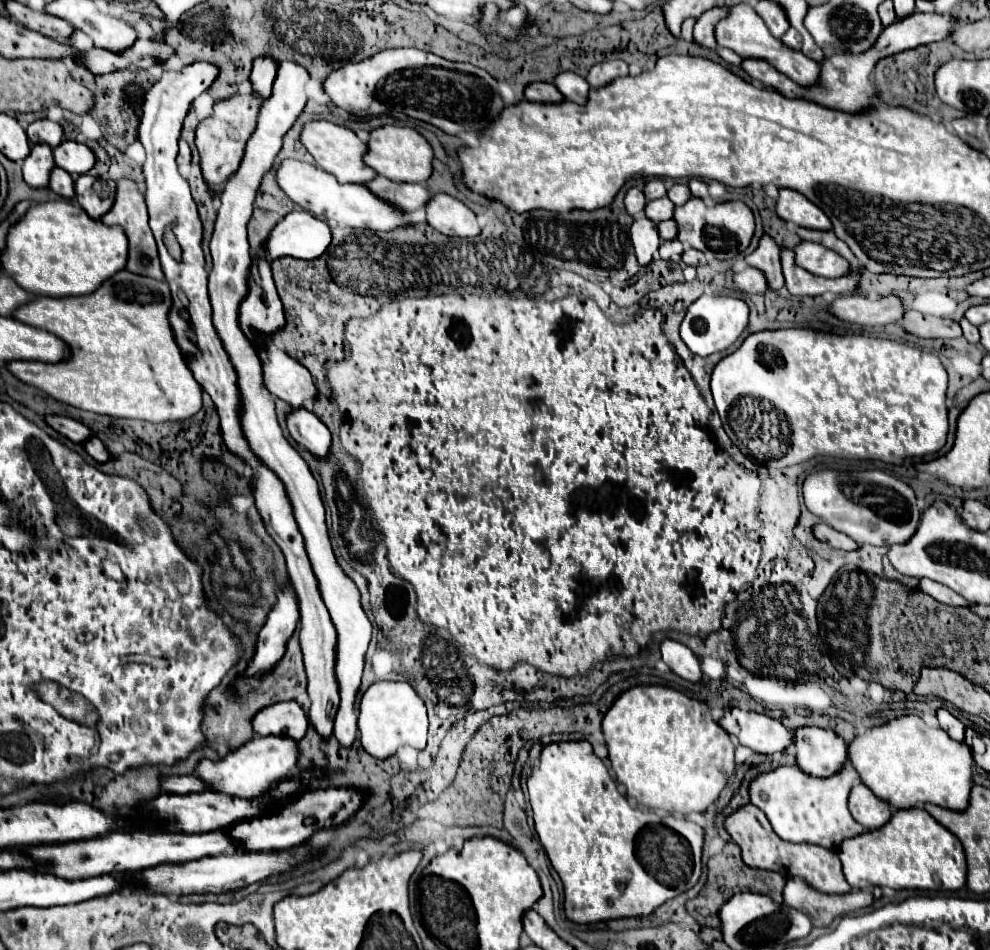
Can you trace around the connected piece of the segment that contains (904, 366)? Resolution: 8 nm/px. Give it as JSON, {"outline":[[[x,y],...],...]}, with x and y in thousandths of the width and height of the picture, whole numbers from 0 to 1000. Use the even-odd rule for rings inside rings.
{"outline":[[[823,346],[765,348],[759,351],[742,372],[722,384],[718,412],[736,462],[751,479],[769,489],[779,481],[787,481],[783,487],[805,489],[825,479],[886,483],[908,489],[914,481],[946,477],[957,464],[957,391],[946,374],[898,357],[845,353]],[[767,365],[781,367],[783,386],[771,380]]]}

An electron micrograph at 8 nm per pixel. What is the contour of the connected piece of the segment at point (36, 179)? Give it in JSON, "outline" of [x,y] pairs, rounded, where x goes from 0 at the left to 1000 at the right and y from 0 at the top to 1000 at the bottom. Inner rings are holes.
{"outline":[[[41,151],[31,155],[29,165],[23,169],[23,188],[31,199],[45,199],[49,197],[49,184],[54,180],[54,163],[49,155]]]}

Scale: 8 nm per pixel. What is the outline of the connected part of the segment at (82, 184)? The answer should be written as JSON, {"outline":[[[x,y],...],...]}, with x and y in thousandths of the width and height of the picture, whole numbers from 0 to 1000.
{"outline":[[[82,184],[76,191],[76,205],[92,231],[102,231],[116,214],[116,193],[94,184]]]}

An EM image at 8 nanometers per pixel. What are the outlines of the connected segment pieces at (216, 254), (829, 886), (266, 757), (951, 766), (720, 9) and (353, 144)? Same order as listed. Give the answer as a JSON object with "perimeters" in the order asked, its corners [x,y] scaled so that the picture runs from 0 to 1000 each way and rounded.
{"perimeters":[[[[284,66],[280,73],[280,81],[276,87],[274,102],[268,104],[268,108],[262,115],[260,121],[260,134],[256,142],[249,148],[245,169],[237,184],[229,191],[221,212],[221,226],[217,235],[217,245],[213,252],[213,268],[215,268],[215,285],[211,289],[211,313],[215,321],[215,344],[219,346],[219,353],[239,391],[239,407],[241,407],[241,418],[243,418],[243,431],[241,431],[241,441],[245,447],[245,458],[252,466],[252,473],[256,479],[274,492],[274,496],[284,504],[288,511],[290,523],[296,534],[298,548],[302,553],[302,559],[308,567],[308,580],[314,591],[316,603],[322,614],[324,631],[334,647],[334,654],[340,662],[340,692],[338,692],[338,711],[340,711],[340,721],[342,721],[342,732],[344,740],[340,746],[338,755],[338,776],[342,782],[348,786],[357,782],[361,776],[361,753],[359,753],[359,734],[365,721],[365,708],[367,708],[367,696],[371,687],[371,679],[375,675],[375,664],[377,658],[371,652],[371,645],[365,637],[365,624],[359,616],[359,612],[344,599],[340,593],[340,586],[334,576],[334,567],[330,561],[328,553],[328,534],[322,521],[320,506],[308,487],[308,483],[294,471],[294,466],[286,460],[284,449],[278,439],[278,424],[276,416],[270,412],[266,405],[266,395],[262,386],[262,376],[254,359],[247,355],[243,342],[241,342],[241,323],[245,315],[249,313],[249,296],[252,296],[252,283],[254,283],[254,268],[252,268],[252,256],[249,256],[249,233],[256,222],[256,212],[264,193],[264,186],[274,178],[282,157],[284,157],[284,146],[286,142],[294,136],[298,129],[300,121],[306,117],[310,98],[308,89],[312,85],[312,77],[302,71],[300,66]]],[[[759,845],[751,847],[742,856],[738,856],[732,862],[730,868],[732,868],[732,875],[738,879],[738,883],[748,892],[751,906],[757,913],[777,915],[777,917],[783,917],[783,919],[791,921],[793,925],[807,923],[807,925],[815,927],[821,936],[825,936],[829,940],[858,940],[860,938],[858,929],[852,923],[849,906],[847,906],[847,900],[843,896],[827,892],[827,889],[819,889],[819,887],[797,887],[797,885],[791,885],[781,875],[781,871],[775,864],[773,856],[769,852],[765,852],[763,847],[759,847]]],[[[256,776],[252,782],[231,791],[221,801],[203,799],[197,807],[197,816],[217,835],[241,841],[260,841],[274,833],[274,828],[278,828],[286,818],[294,816],[294,807],[298,807],[298,786],[300,782],[290,776]]],[[[912,753],[896,759],[888,765],[878,765],[874,772],[866,772],[862,780],[856,784],[858,803],[866,809],[870,822],[888,839],[894,841],[898,847],[906,852],[926,849],[930,845],[942,845],[957,852],[973,852],[977,849],[979,831],[981,831],[981,791],[975,782],[965,782],[957,772],[951,767],[938,767],[930,755]]],[[[724,5],[716,12],[712,12],[704,24],[702,24],[702,33],[700,33],[700,39],[706,47],[710,49],[716,49],[716,52],[722,52],[724,49],[724,43],[722,43],[722,26],[726,20],[732,20],[736,16],[736,7],[734,5]]],[[[314,127],[308,132],[304,140],[304,148],[310,155],[310,159],[318,165],[320,176],[326,180],[338,184],[346,193],[373,193],[381,186],[381,180],[377,180],[373,174],[369,174],[367,165],[371,161],[371,151],[361,144],[359,138],[355,138],[348,132],[340,132],[334,127]]]]}

